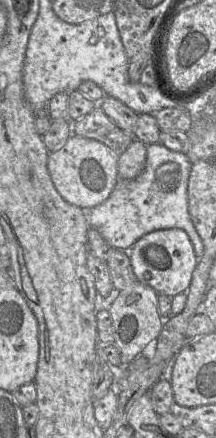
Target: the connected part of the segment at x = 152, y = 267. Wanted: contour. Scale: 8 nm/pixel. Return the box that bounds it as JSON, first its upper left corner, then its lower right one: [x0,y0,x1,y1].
[128,228,199,297]

